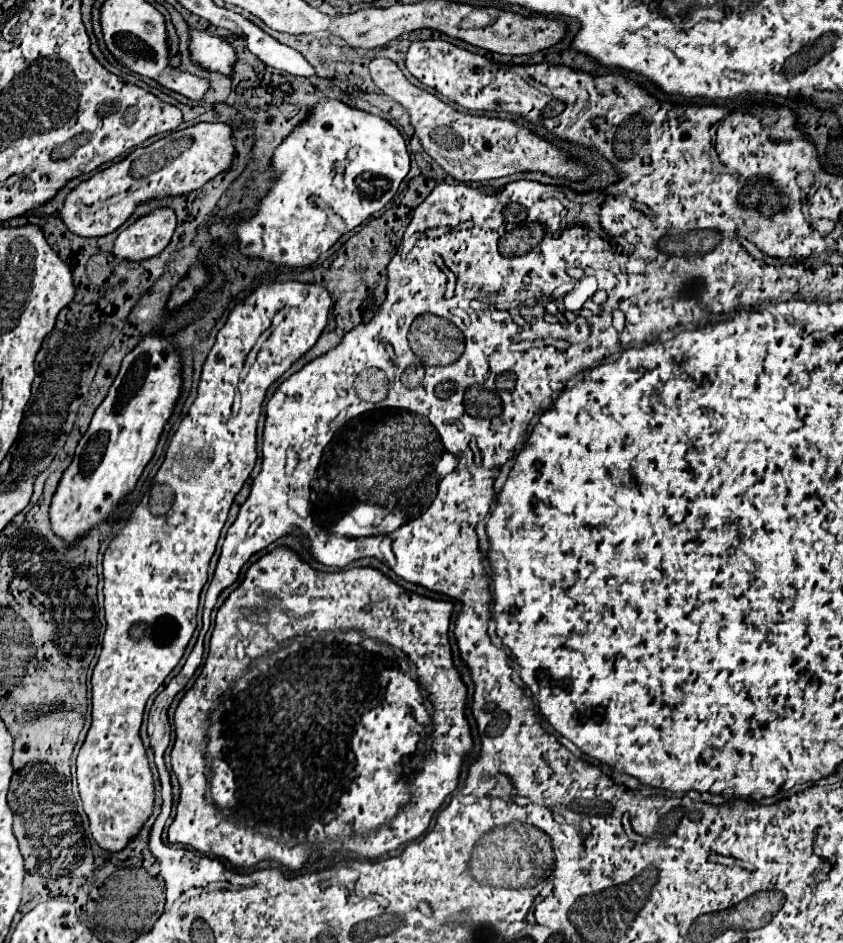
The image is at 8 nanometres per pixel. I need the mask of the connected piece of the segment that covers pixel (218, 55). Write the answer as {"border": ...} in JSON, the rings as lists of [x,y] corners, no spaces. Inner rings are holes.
{"border":[[[190,28],[188,34],[190,34],[188,50],[190,50],[190,60],[194,64],[198,64],[208,72],[232,76],[238,56],[236,50],[226,40],[196,28]]]}

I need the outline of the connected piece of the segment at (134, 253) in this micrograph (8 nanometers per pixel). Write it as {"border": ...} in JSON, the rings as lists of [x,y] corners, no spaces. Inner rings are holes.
{"border":[[[158,208],[136,220],[128,230],[120,232],[112,248],[114,258],[126,262],[142,262],[158,256],[170,242],[176,228],[176,216],[170,208]]]}

